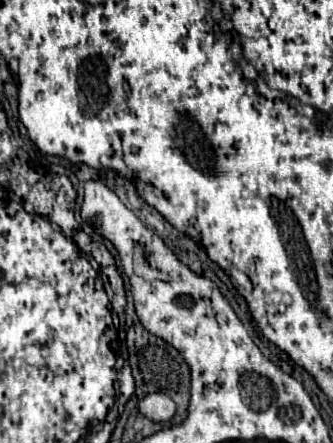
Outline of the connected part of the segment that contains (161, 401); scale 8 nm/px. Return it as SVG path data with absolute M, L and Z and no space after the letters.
M146 395L140 405L140 413L152 421L170 421L176 415L176 403L168 395Z

